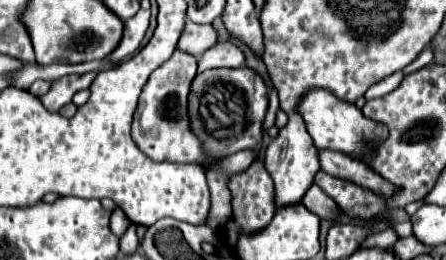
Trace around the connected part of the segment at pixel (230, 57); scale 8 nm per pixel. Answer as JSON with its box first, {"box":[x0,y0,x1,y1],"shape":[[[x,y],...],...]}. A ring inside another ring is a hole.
{"box":[198,43,244,73],"shape":[[[216,43],[204,55],[198,57],[198,73],[208,69],[236,69],[244,65],[242,51],[232,43]]]}

